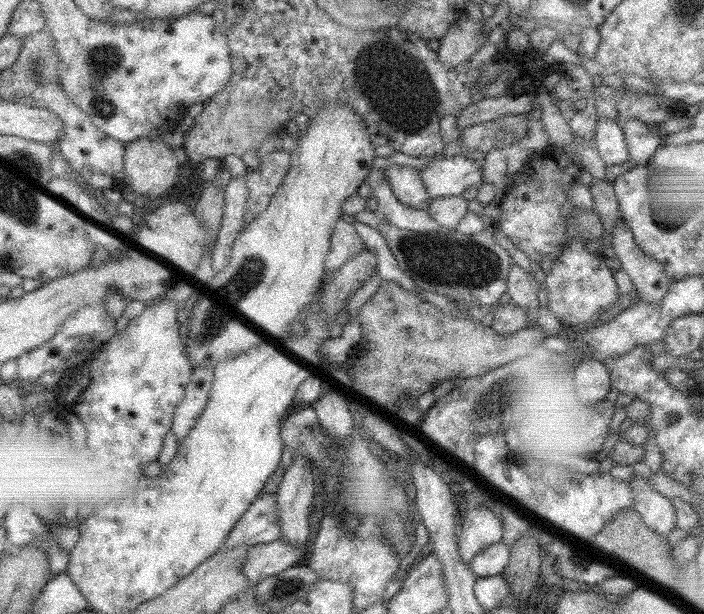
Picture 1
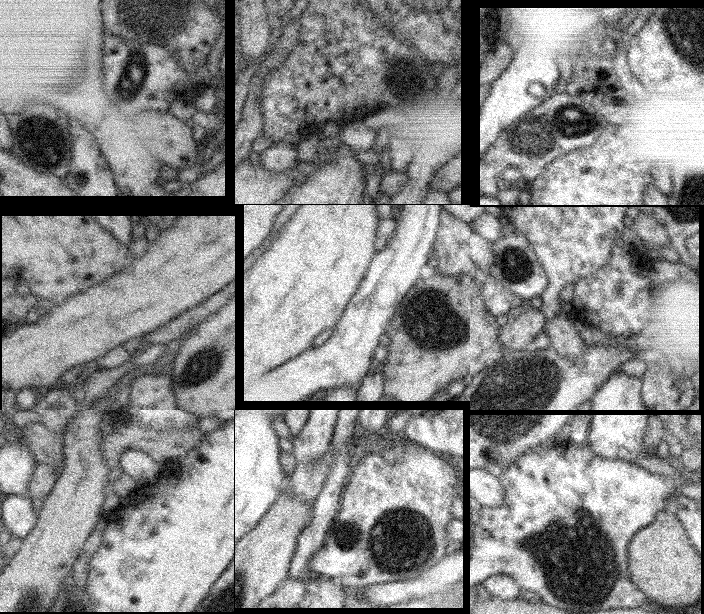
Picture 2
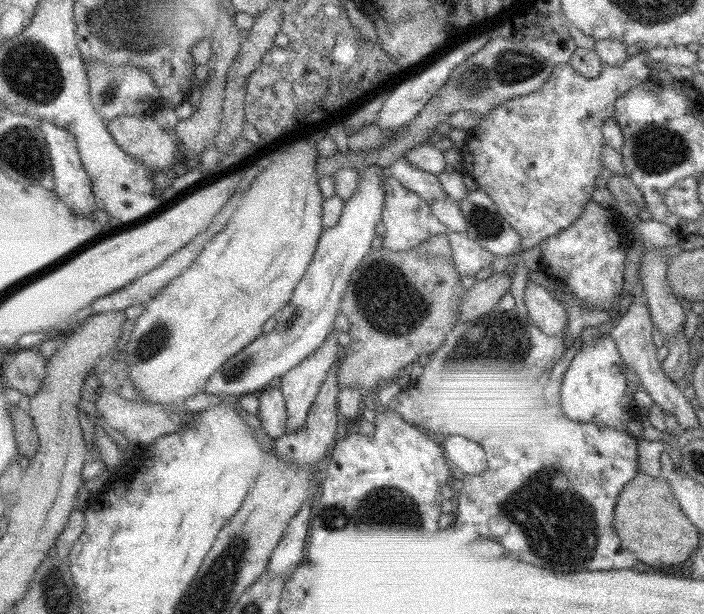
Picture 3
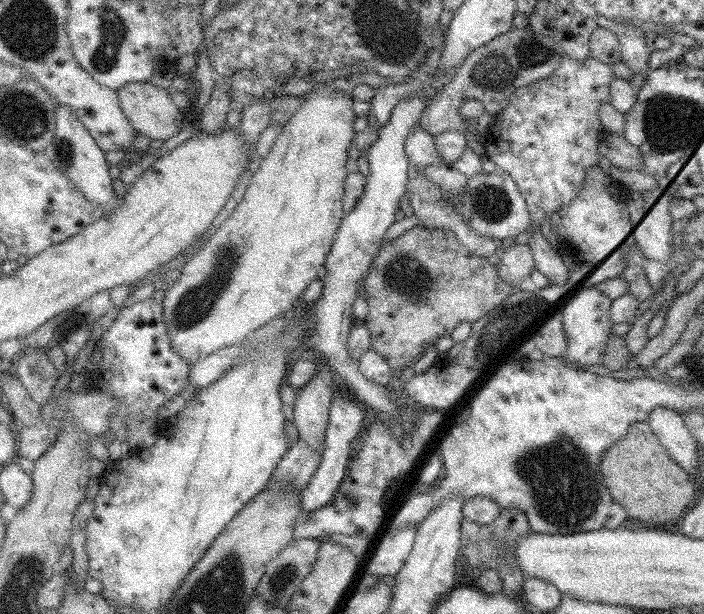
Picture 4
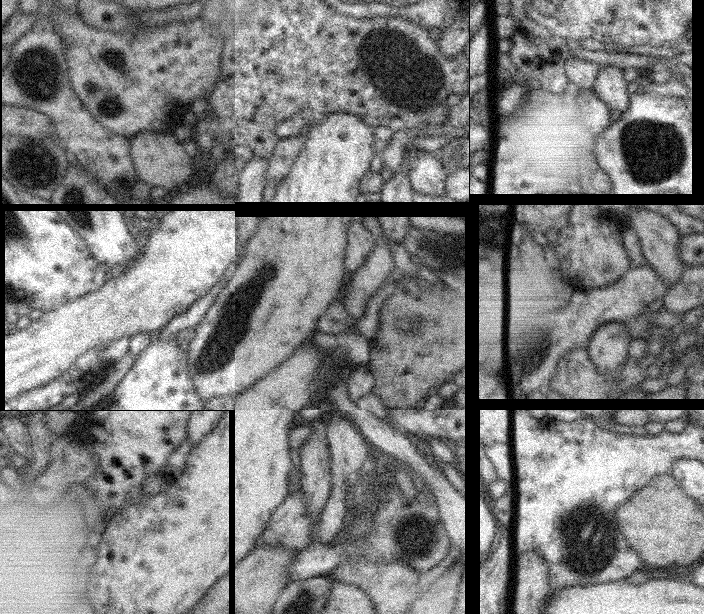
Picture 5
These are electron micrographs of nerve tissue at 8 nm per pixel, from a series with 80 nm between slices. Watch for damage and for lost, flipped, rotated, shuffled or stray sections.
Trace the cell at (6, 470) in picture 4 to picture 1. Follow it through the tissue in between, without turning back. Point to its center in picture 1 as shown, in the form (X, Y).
(24, 528)

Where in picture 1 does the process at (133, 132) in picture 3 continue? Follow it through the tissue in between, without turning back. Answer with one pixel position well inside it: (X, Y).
(149, 168)

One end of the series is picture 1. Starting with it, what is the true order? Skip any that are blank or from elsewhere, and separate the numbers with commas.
1, 5, 4, 2, 3

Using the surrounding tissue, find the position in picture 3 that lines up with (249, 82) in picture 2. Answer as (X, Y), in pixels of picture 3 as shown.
(226, 79)

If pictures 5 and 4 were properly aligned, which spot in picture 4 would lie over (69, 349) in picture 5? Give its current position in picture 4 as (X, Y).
(54, 296)

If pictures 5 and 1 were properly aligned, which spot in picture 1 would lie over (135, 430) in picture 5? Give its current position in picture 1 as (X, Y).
(127, 410)

